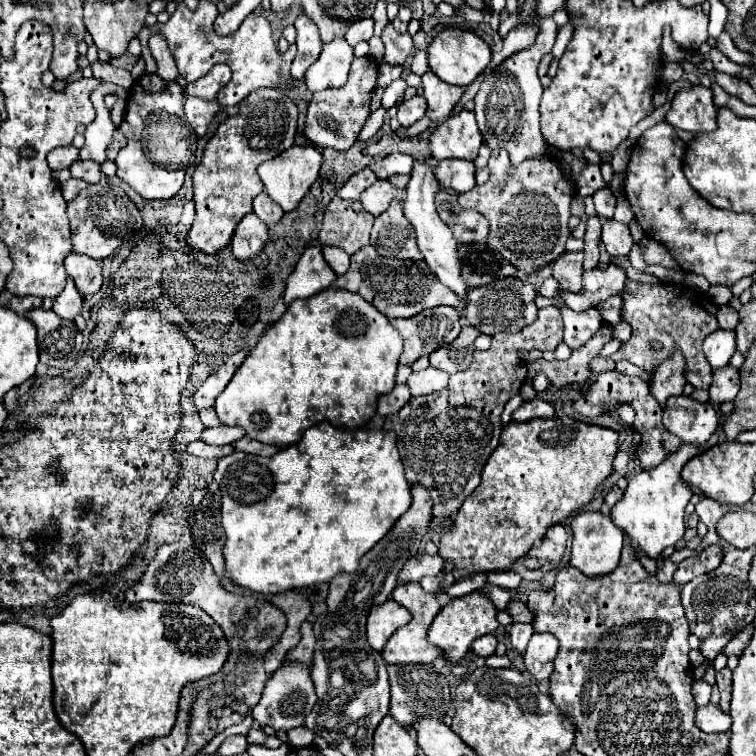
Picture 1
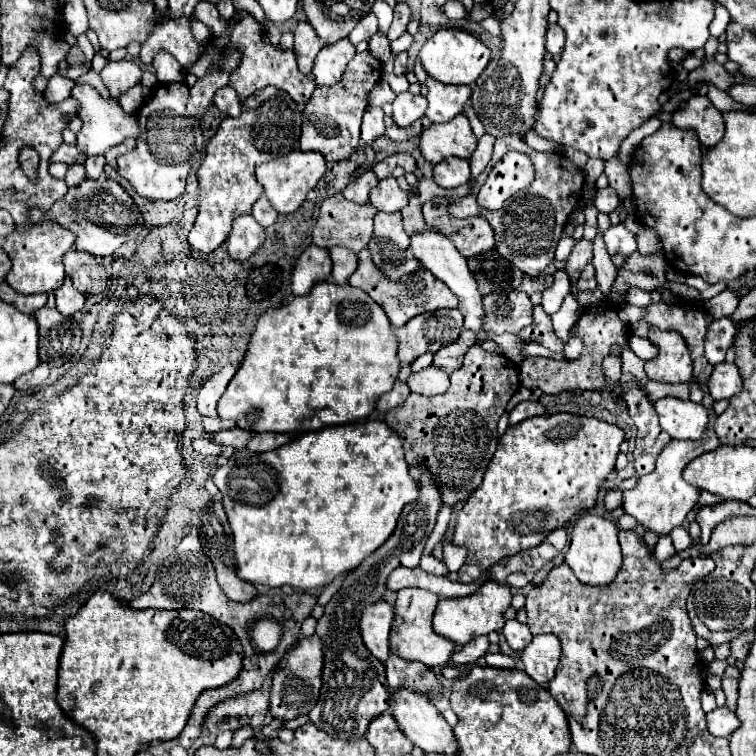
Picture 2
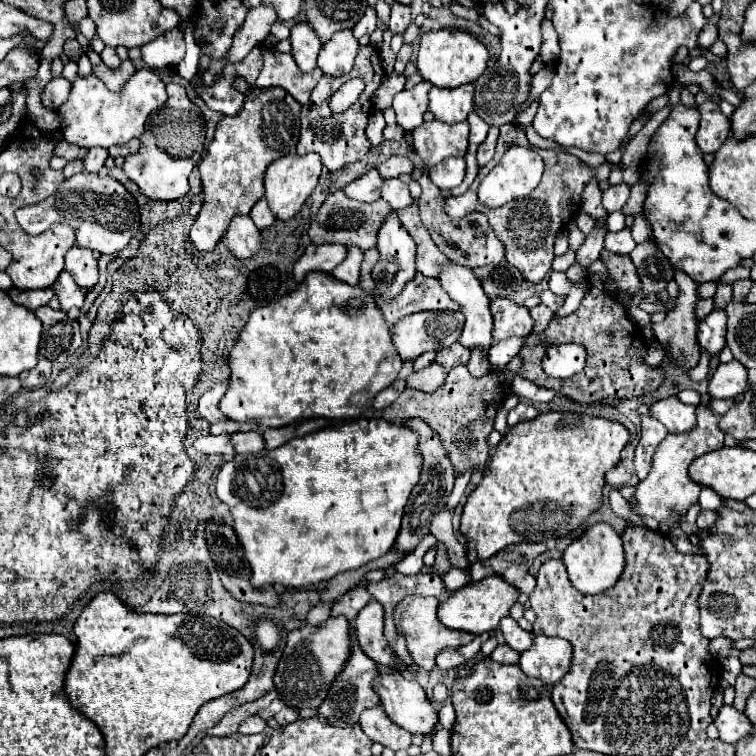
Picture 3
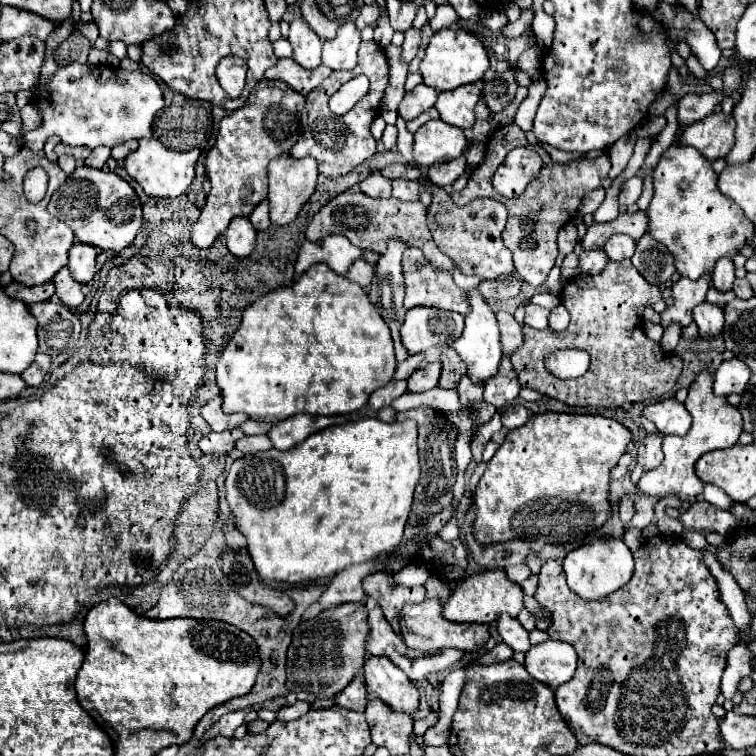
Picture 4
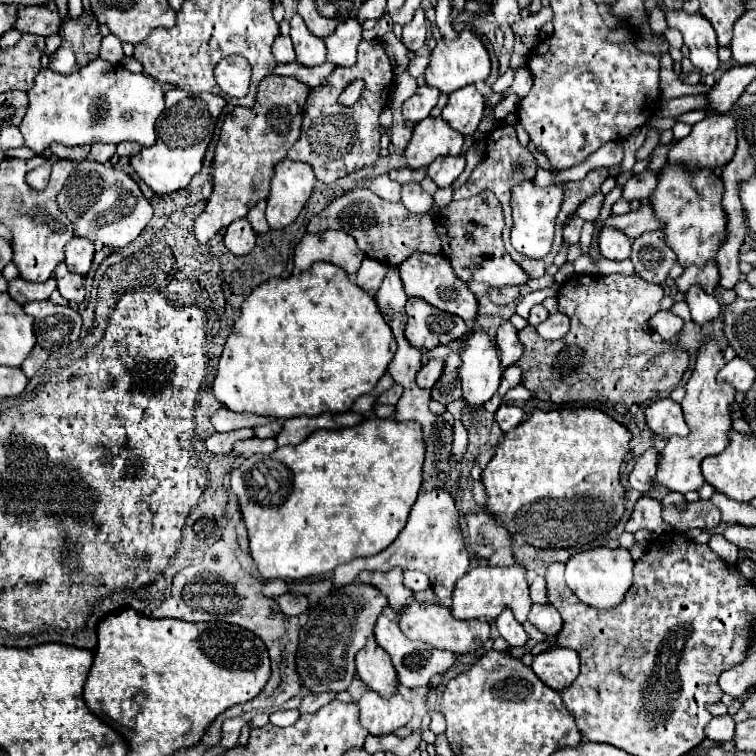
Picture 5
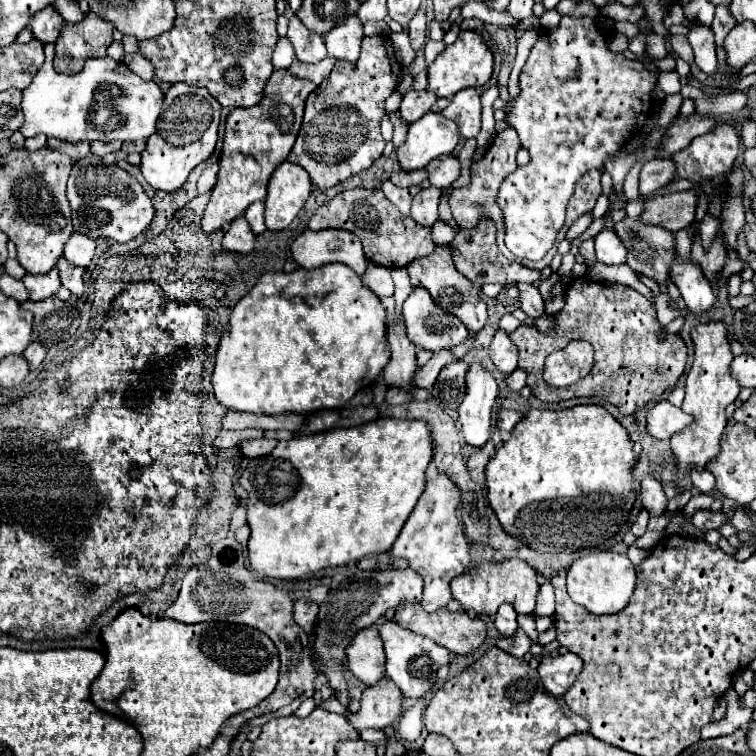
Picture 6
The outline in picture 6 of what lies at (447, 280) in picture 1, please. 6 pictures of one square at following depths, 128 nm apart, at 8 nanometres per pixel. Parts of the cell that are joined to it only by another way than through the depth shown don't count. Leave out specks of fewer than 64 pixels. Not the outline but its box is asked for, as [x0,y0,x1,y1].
[458,364,498,448]

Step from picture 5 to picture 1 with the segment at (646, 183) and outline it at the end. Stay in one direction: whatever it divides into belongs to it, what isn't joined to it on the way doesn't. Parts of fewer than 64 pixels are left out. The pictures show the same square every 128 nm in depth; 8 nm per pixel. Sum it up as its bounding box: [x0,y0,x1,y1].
[594,188,616,218]

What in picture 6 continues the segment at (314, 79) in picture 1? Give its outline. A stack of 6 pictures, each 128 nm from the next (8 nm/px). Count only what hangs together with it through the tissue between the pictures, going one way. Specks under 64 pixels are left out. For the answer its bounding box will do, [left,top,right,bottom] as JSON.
[324,16,364,62]

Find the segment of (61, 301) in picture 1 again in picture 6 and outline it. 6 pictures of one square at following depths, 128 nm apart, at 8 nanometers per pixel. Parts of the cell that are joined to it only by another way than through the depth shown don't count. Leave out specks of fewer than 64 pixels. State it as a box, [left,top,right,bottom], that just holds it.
[56,256,84,296]

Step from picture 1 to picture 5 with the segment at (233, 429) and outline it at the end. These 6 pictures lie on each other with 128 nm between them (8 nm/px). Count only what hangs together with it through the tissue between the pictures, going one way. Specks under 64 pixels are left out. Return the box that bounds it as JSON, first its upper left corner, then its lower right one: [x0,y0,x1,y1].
[234,438,278,456]

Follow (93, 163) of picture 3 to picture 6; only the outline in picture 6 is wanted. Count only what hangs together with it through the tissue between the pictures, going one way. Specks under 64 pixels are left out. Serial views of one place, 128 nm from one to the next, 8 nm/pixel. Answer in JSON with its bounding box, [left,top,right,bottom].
[90,140,120,156]

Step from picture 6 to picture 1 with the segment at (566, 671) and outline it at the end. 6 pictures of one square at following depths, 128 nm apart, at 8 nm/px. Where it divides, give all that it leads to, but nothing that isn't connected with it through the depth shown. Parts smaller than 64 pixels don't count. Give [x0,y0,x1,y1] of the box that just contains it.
[524,634,558,680]

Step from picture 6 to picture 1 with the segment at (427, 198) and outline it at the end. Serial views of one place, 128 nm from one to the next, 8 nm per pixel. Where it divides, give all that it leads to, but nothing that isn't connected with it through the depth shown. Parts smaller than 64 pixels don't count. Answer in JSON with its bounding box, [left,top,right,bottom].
[360,180,404,216]

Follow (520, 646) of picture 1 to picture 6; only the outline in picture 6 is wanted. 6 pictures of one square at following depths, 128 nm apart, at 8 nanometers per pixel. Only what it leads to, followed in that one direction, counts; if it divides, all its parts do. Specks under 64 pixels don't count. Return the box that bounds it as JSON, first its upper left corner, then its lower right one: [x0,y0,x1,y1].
[494,604,518,636]

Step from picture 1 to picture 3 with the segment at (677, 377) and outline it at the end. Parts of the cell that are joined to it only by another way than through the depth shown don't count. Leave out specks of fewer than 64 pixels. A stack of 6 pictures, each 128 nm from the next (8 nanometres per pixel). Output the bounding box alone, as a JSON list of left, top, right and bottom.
[652,270,700,370]

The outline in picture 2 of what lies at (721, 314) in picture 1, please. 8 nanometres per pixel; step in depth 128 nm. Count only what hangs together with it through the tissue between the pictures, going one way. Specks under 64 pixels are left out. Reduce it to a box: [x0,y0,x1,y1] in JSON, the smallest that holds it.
[706,288,738,318]

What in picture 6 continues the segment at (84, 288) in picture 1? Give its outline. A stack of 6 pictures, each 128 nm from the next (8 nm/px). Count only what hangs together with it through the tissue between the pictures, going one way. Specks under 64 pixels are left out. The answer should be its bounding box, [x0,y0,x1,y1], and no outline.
[64,232,94,268]

